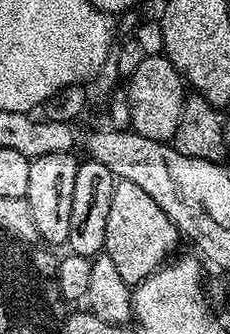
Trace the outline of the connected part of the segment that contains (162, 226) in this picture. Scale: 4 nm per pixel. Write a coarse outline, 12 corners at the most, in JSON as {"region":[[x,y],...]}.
{"region":[[133,181],[116,182],[105,253],[121,281],[176,254],[179,226]]}

